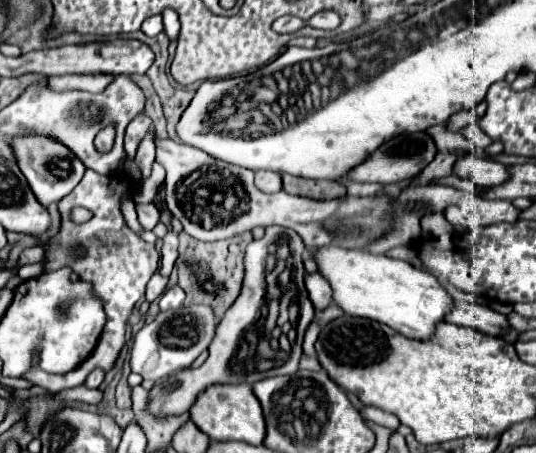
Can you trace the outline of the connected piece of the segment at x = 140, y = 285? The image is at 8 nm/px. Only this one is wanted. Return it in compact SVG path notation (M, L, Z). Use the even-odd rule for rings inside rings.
M85 171L83 179L79 181L79 185L59 201L59 215L61 215L61 229L57 235L53 235L45 245L45 255L43 255L43 273L49 273L53 269L59 269L63 265L69 265L79 279L93 283L93 291L97 297L103 299L103 309L105 309L105 329L103 335L95 347L95 351L71 373L67 375L49 375L37 366L38 356L33 357L32 368L21 375L21 379L27 379L31 385L35 387L43 387L51 393L59 393L61 389L71 389L81 385L87 375L101 367L101 369L111 369L121 347L125 345L125 323L135 307L135 303L145 295L145 287L147 281L151 279L151 275L159 269L159 255L155 251L155 245L145 243L141 237L135 237L135 233L127 227L123 213L121 213L121 201L125 197L133 197L137 183L125 173L113 173L113 175L99 175L95 171ZM71 207L85 207L93 213L93 217L83 223L83 225L75 225L69 221L69 211ZM73 245L83 245L87 249L87 255L83 259L75 259L69 251Z

